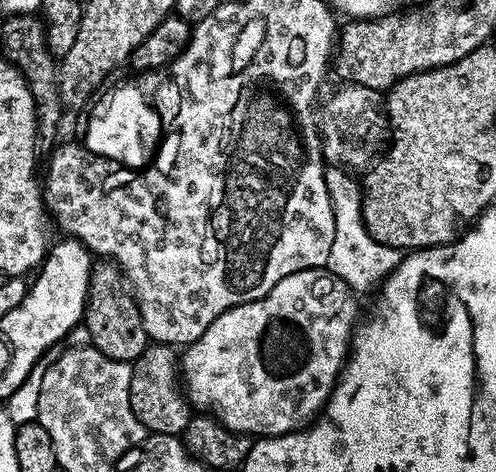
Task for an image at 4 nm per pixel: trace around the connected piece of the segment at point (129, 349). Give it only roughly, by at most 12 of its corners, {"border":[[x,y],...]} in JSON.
{"border":[[114,260],[93,263],[82,324],[106,358],[149,348],[140,305]]}

